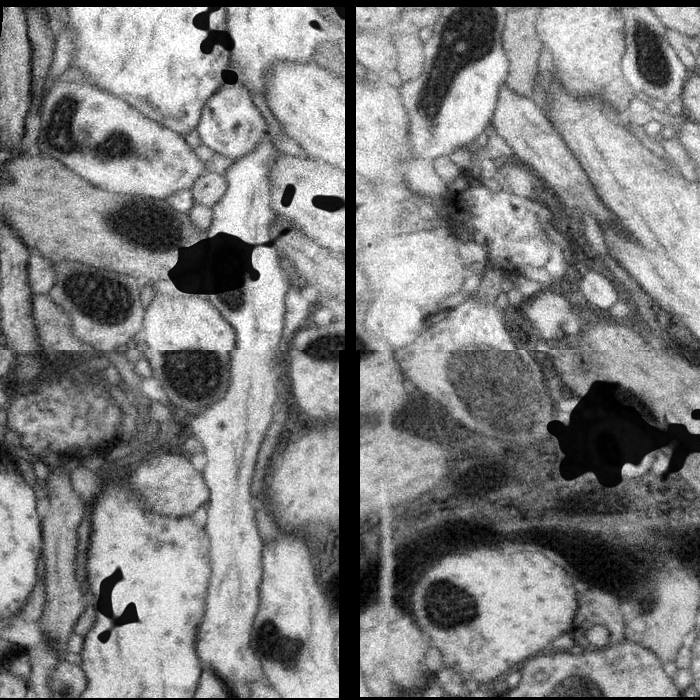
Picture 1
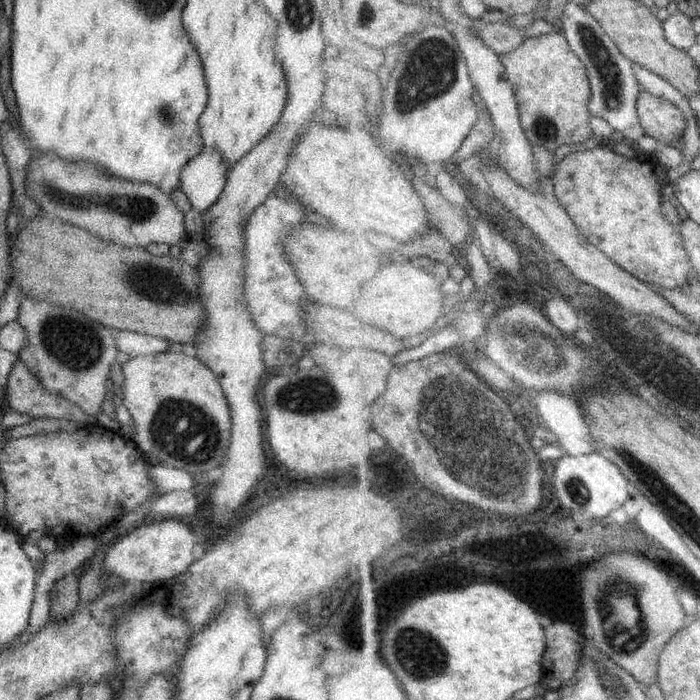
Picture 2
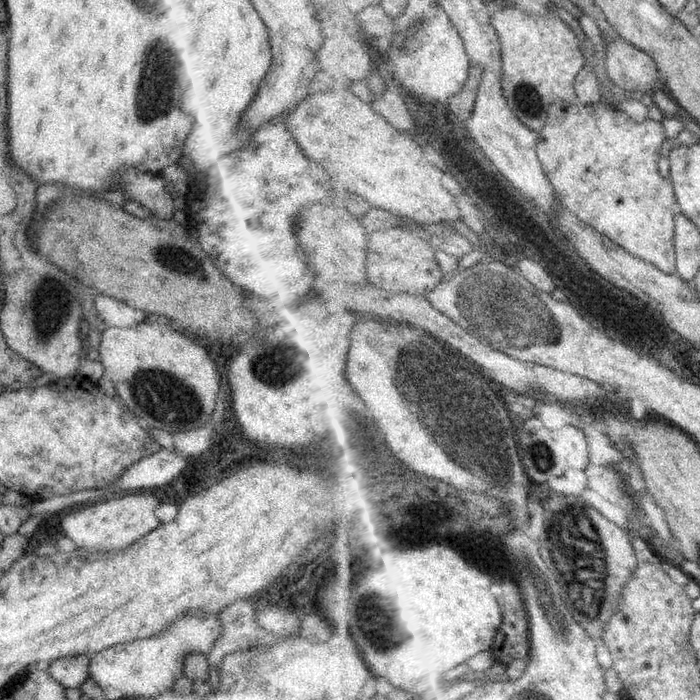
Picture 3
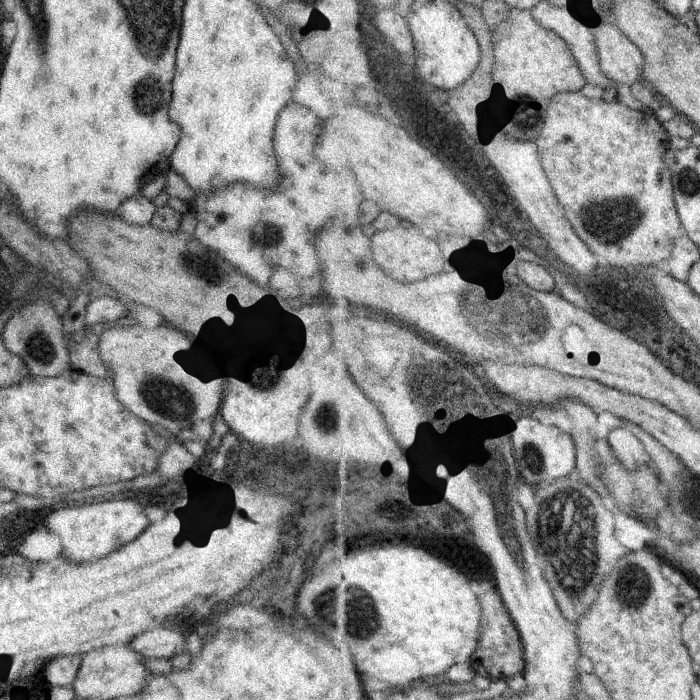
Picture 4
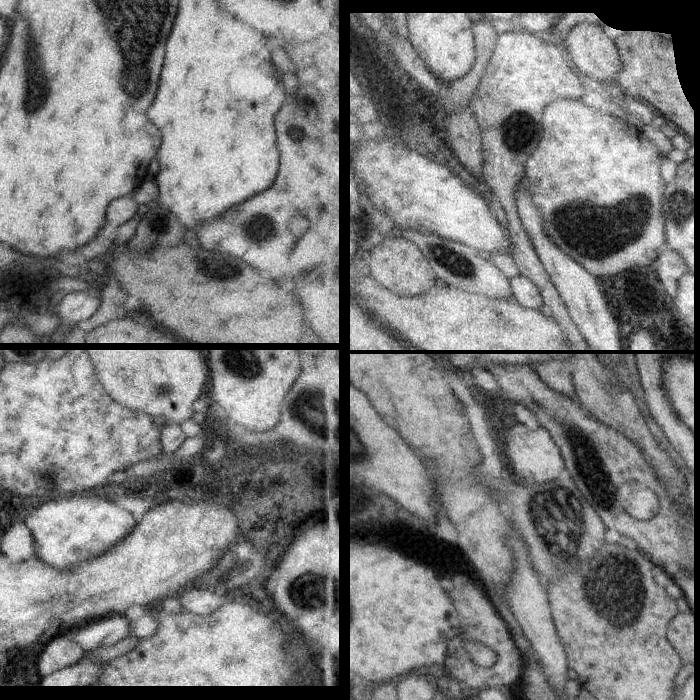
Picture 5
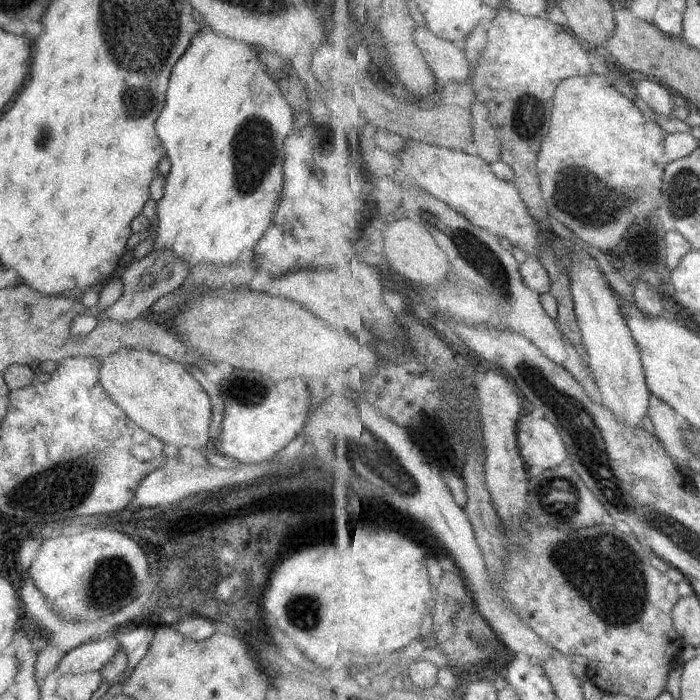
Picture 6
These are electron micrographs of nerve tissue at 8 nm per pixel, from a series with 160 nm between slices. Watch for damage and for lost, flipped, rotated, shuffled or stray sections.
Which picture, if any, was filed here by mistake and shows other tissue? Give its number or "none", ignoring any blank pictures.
none

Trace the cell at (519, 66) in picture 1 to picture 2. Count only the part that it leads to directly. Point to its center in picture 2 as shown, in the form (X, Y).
(484, 134)

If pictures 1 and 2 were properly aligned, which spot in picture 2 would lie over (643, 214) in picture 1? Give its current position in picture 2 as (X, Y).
(615, 243)

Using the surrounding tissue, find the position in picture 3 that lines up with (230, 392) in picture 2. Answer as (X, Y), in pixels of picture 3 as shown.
(212, 356)

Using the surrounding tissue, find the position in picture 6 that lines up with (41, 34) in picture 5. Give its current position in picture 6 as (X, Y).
(52, 51)

